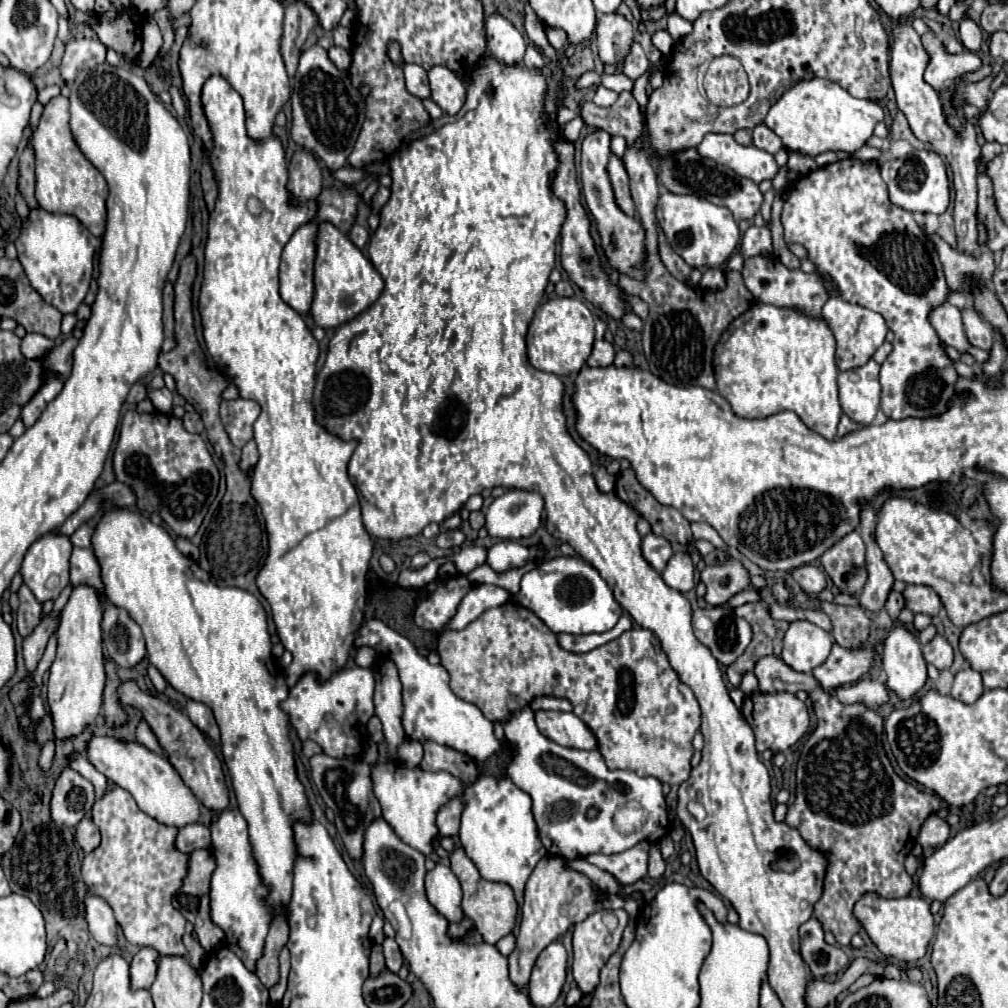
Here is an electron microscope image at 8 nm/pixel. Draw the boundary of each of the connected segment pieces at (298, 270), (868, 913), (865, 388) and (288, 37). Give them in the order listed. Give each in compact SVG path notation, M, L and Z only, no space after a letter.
M307 223L295 231L281 255L279 283L281 299L299 315L307 315L313 303L313 261L317 223Z
M867 893L857 901L853 911L855 911L855 917L861 919L871 941L877 945L877 949L885 957L907 963L907 965L925 957L929 941L935 935L935 921L929 911L929 903L923 897L919 899L913 899L913 897L881 899L875 893Z
M871 359L869 363L849 369L849 371L841 371L839 373L839 401L841 401L841 409L847 417L851 417L853 421L857 421L859 425L869 425L875 417L875 413L879 411L879 395L881 395L881 385L879 385L879 365Z
M287 1L285 3L285 23L283 23L283 41L281 41L281 53L285 59L285 67L289 77L295 75L301 45L317 25L315 11L305 1Z

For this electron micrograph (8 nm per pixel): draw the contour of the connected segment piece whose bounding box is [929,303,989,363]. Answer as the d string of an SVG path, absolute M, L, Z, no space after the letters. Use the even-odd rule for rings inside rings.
M951 303L941 305L941 309L933 309L929 319L945 345L955 347L959 353L973 355L977 363L983 363L989 357L987 351L977 349L967 341L965 331L963 331L963 323L961 323L961 311L957 307L953 307Z

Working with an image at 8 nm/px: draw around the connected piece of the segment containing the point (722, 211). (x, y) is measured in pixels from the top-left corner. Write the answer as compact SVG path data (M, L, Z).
M663 191L657 203L657 223L665 231L667 241L675 249L675 253L679 253L689 267L697 269L723 267L741 239L739 225L729 209L717 207L695 195L677 195Z

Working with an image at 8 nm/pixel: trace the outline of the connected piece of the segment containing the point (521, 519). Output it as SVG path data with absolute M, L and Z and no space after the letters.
M509 489L487 509L487 531L497 539L521 539L535 533L541 523L543 497L535 491Z

